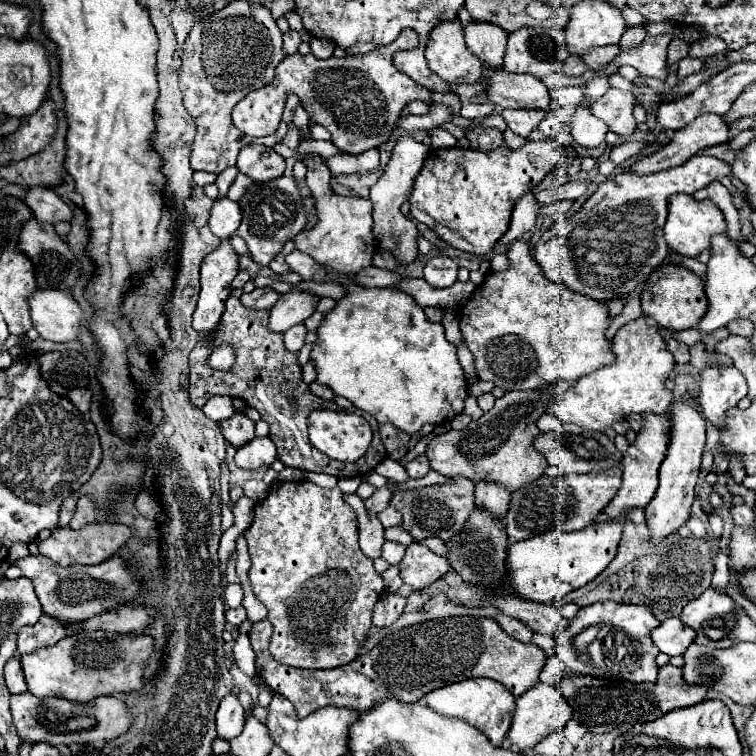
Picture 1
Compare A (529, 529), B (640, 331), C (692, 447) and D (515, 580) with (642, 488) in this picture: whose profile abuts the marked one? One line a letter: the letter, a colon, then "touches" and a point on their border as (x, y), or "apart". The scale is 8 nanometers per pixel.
A: touches (615, 494)
B: touches (655, 412)
C: touches (663, 459)
D: touches (611, 519)

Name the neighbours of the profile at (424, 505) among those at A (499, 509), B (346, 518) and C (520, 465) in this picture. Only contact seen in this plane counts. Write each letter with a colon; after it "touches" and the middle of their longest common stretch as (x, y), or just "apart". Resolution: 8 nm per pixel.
A: touches (474, 495)
B: apart
C: touches (465, 477)

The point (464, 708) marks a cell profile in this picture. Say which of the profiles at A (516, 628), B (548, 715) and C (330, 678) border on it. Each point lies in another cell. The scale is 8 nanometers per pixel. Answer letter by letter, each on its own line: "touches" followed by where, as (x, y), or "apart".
A: apart
B: touches (512, 717)
C: touches (471, 678)

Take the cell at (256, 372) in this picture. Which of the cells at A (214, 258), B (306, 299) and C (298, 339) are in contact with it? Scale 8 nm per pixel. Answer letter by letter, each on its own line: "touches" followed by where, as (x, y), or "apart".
A: touches (218, 321)
B: touches (268, 327)
C: touches (285, 346)

